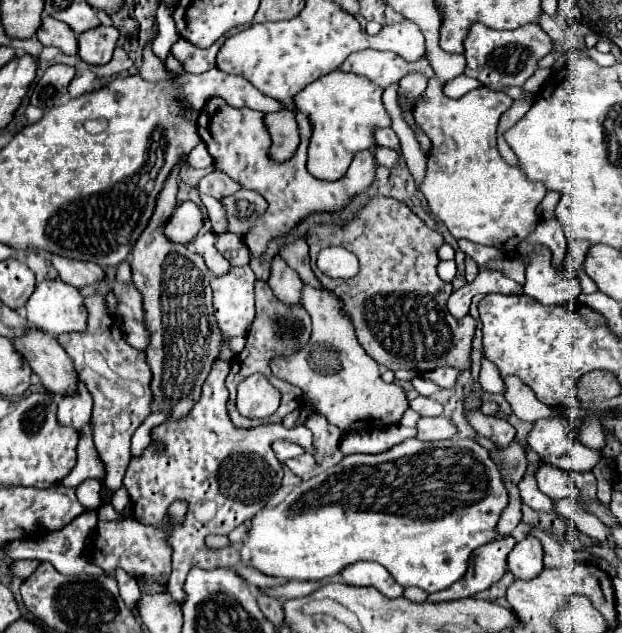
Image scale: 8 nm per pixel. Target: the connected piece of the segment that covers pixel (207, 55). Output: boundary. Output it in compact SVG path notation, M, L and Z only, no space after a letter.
M180 38L174 44L172 54L176 56L178 62L182 62L182 66L184 66L186 72L200 74L200 72L206 72L206 70L210 70L210 68L216 66L218 48L220 48L220 40L214 42L210 48L198 48L198 46L190 44L188 40Z

